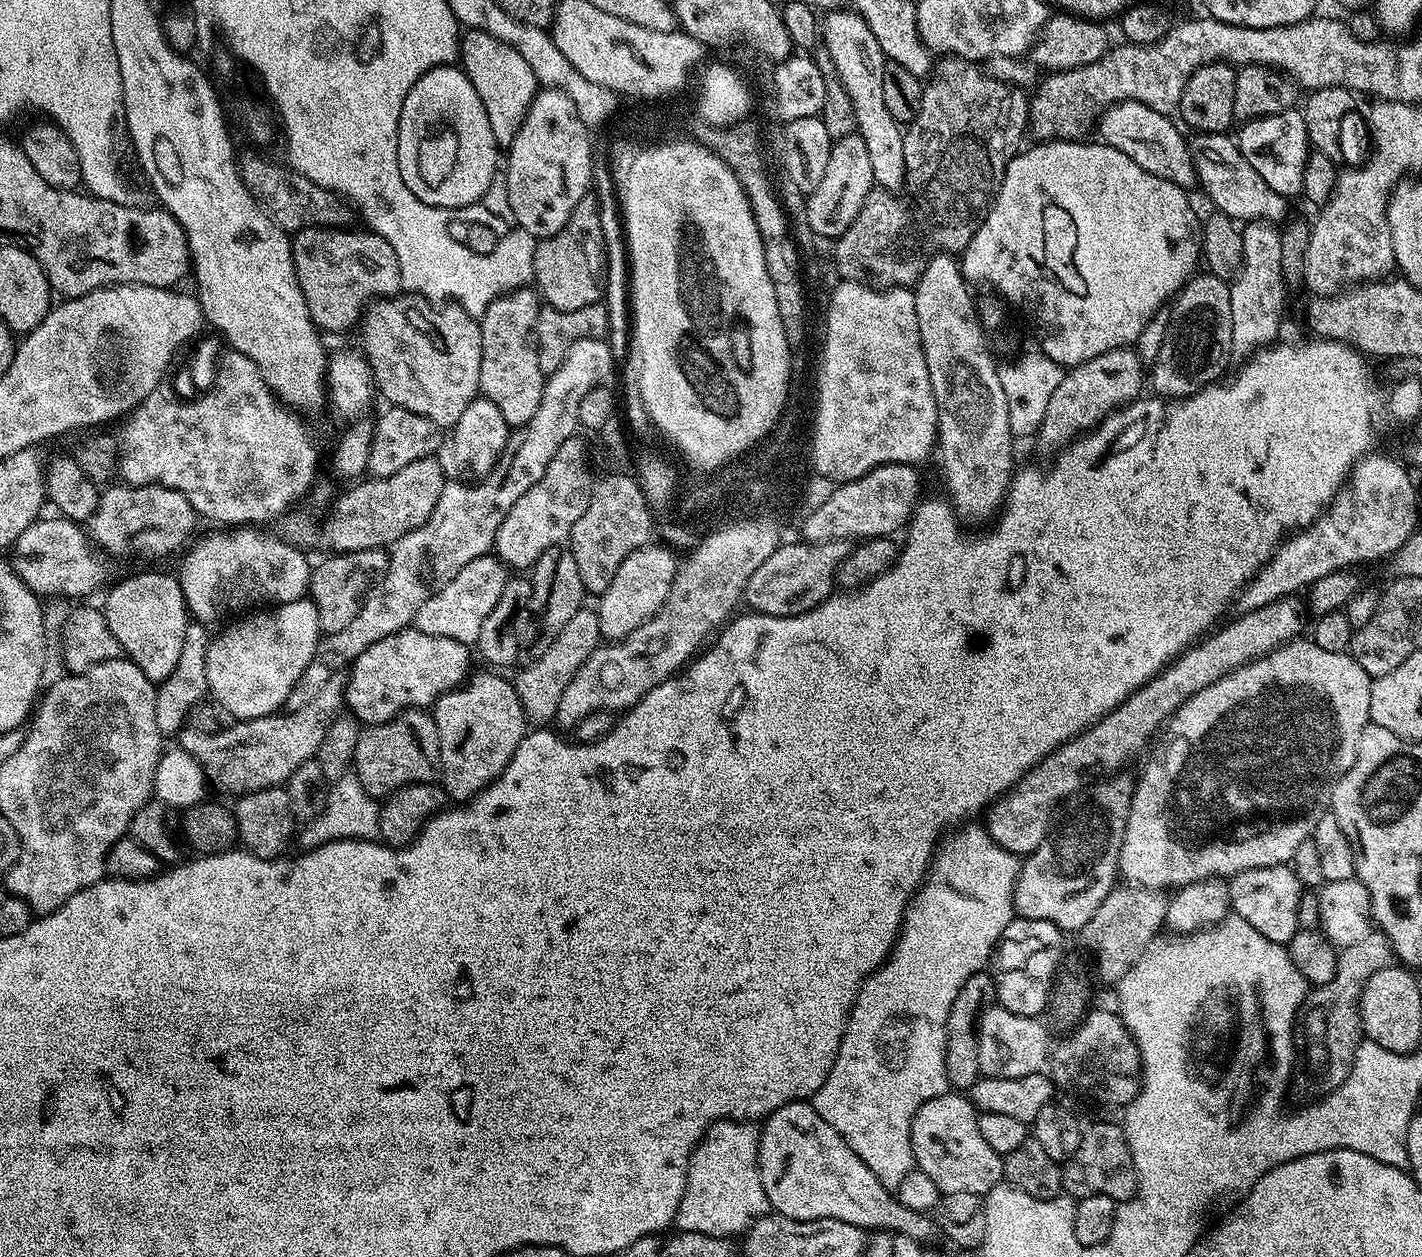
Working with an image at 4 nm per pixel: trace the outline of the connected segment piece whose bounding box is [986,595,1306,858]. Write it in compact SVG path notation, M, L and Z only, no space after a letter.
M1299 595L1283 596L1281 600L1270 602L1258 610L1237 615L1238 618L1233 624L1228 624L1225 628L1217 627L1211 634L1205 635L1199 642L1191 645L1187 651L1167 665L1159 676L1155 676L1137 692L1126 697L1113 712L1106 714L1097 724L1091 724L1085 732L1081 732L1073 740L1067 740L1061 748L1054 749L1045 760L1032 767L1017 782L1016 787L1011 788L999 800L994 801L986 812L986 817L988 816L986 827L994 838L994 842L998 842L998 846L1010 850L1021 858L1031 854L1048 836L1048 829L1053 823L1058 809L1065 801L1075 797L1076 793L1085 786L1119 773L1123 769L1120 768L1123 764L1130 763L1144 747L1146 747L1145 749L1149 747L1148 739L1159 728L1161 731L1172 719L1172 715L1190 697L1198 694L1198 690L1206 690L1206 686L1218 682L1226 674L1233 672L1235 668L1241 668L1243 664L1248 664L1251 660L1258 659L1259 656L1265 656L1267 652L1273 652L1280 645L1287 644L1289 640L1297 639L1303 633L1300 631L1304 628L1304 616L1306 617L1306 604Z

